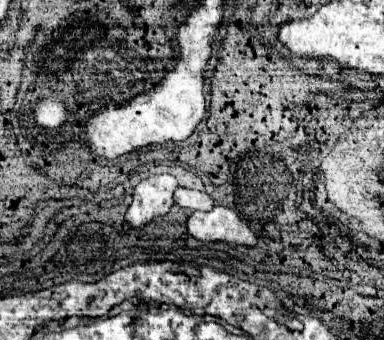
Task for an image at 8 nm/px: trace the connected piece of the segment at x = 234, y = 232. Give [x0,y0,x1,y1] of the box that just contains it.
[187,206,257,246]

